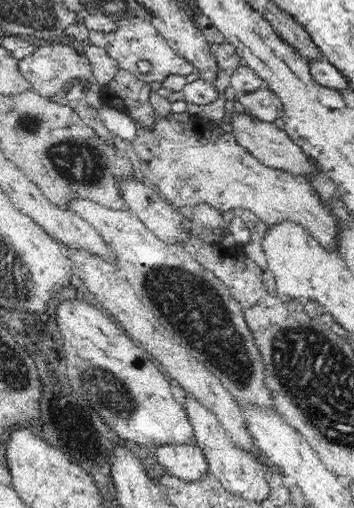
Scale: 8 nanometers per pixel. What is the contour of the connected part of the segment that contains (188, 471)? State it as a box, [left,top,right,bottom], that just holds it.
[154,445,211,483]

